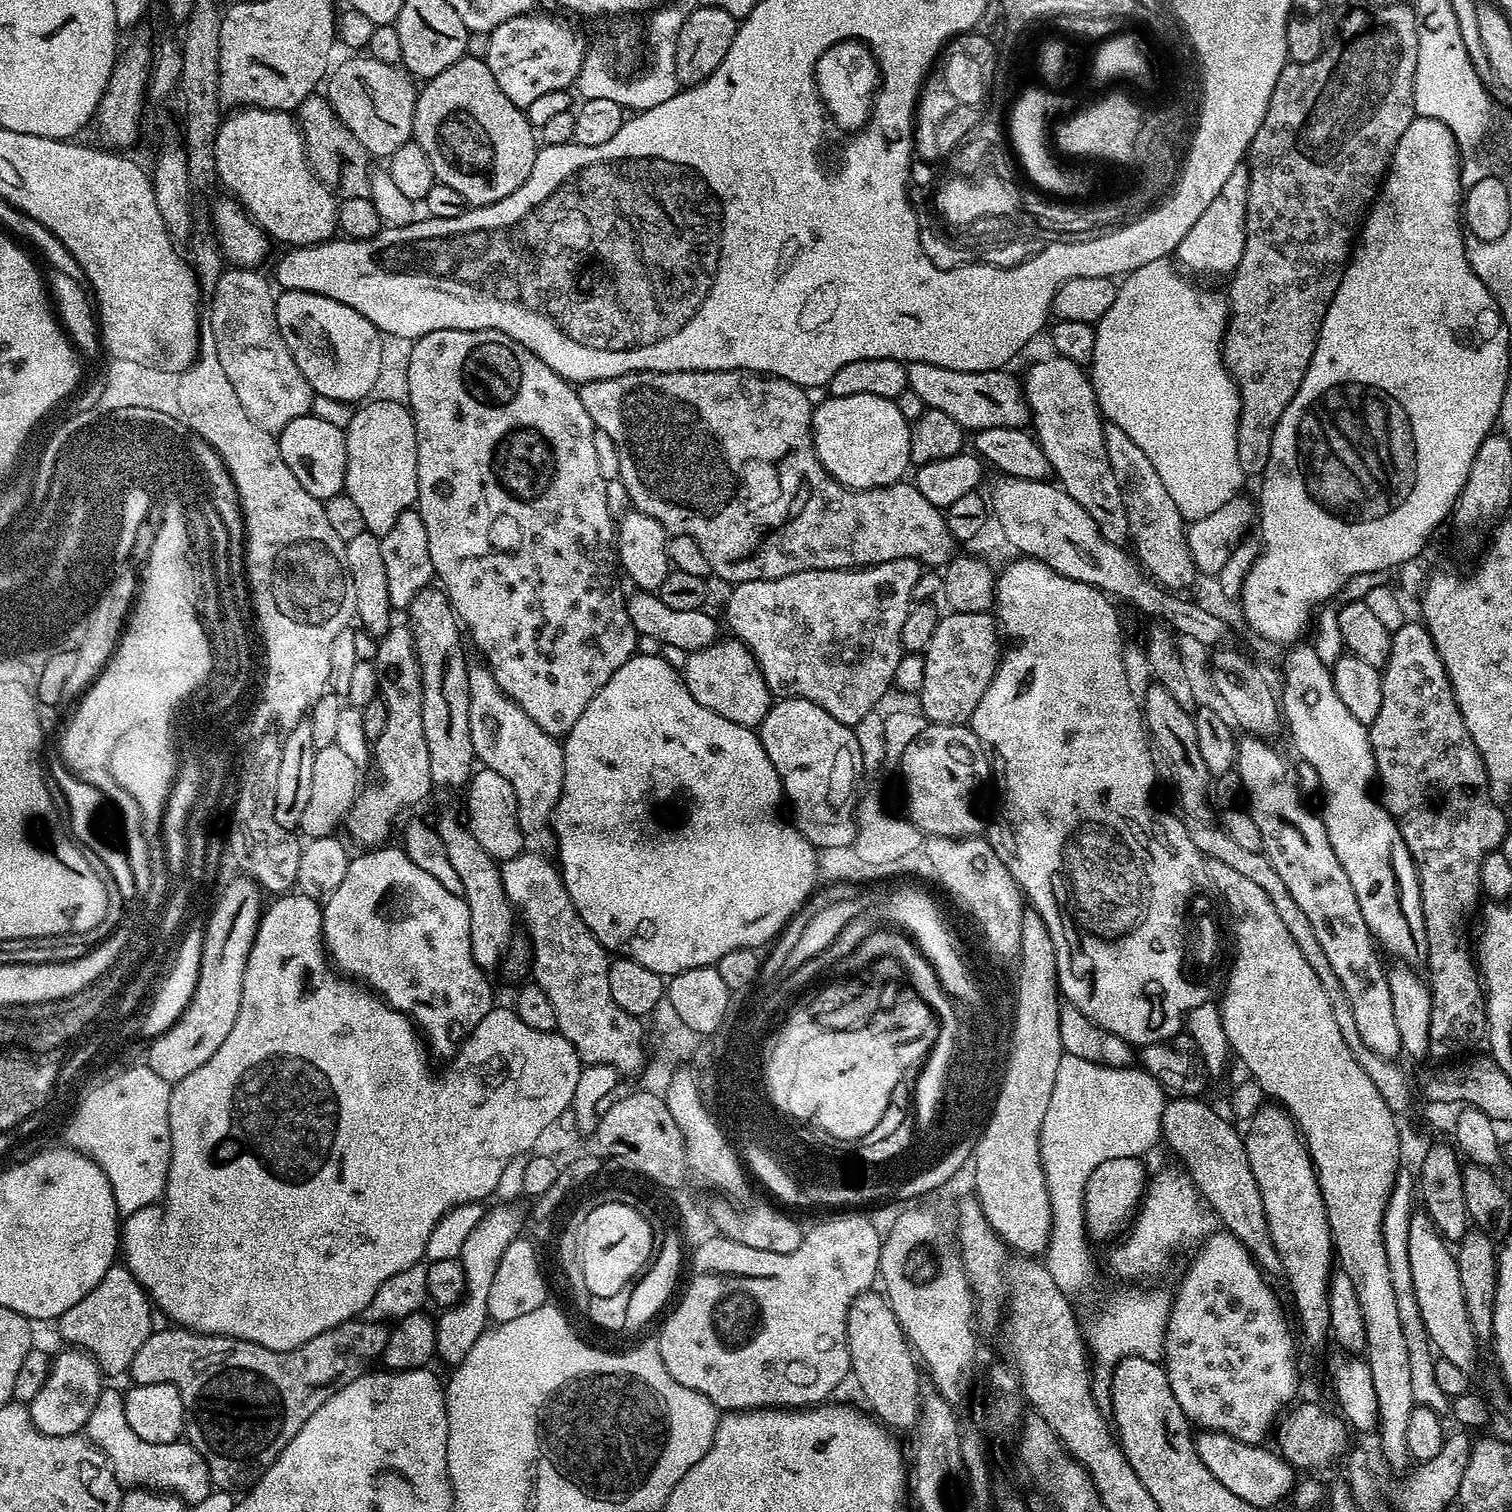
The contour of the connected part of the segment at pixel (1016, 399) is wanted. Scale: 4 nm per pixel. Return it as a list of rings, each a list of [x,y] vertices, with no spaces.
[[[916,362],[907,365],[907,380],[908,387],[914,390],[925,407],[950,415],[950,418],[954,418],[970,432],[993,429],[997,426],[1023,427],[1030,416],[1019,379],[1016,380],[1005,369],[964,372]]]

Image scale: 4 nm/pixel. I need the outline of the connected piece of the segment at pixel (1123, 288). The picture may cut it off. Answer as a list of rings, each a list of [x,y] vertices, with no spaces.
[[[1165,258],[1158,262],[1146,262],[1146,266],[1138,266],[1138,270],[1127,273],[1119,281],[1114,303],[1102,318],[1096,321],[1094,327],[1096,337],[1094,338],[1094,358],[1090,365],[1090,379],[1097,406],[1100,408],[1103,419],[1114,426],[1122,426],[1126,434],[1130,434],[1135,444],[1146,453],[1146,458],[1154,462],[1154,470],[1158,470],[1158,478],[1162,478],[1162,486],[1174,498],[1174,502],[1180,507],[1185,521],[1191,522],[1206,518],[1206,514],[1214,514],[1212,508],[1208,508],[1208,492],[1224,492],[1224,484],[1232,488],[1232,476],[1236,476],[1236,484],[1245,487],[1246,477],[1244,471],[1238,466],[1238,450],[1236,449],[1236,431],[1238,430],[1238,418],[1240,413],[1236,410],[1236,402],[1240,399],[1240,392],[1228,368],[1224,365],[1224,332],[1228,329],[1228,301],[1223,295],[1216,292],[1207,292],[1199,288],[1187,275],[1178,271],[1177,265],[1171,259]]]

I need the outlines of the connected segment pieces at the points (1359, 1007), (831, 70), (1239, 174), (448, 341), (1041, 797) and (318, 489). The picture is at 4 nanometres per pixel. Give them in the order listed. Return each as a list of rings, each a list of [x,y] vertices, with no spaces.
[[[1244,734],[1236,745],[1235,772],[1240,775],[1240,786],[1243,795],[1248,796],[1246,810],[1254,818],[1254,826],[1258,826],[1258,834],[1262,834],[1262,853],[1270,865],[1278,872],[1299,909],[1306,914],[1314,930],[1318,943],[1330,962],[1331,969],[1342,982],[1346,995],[1353,1006],[1355,1024],[1362,1036],[1362,1041],[1371,1051],[1386,1060],[1395,1061],[1401,1055],[1398,1025],[1394,1022],[1394,1005],[1390,999],[1390,984],[1386,964],[1380,961],[1378,945],[1372,938],[1372,931],[1366,926],[1366,918],[1362,918],[1362,906],[1358,906],[1358,898],[1354,894],[1354,886],[1350,886],[1350,878],[1346,878],[1346,870],[1342,870],[1342,862],[1338,862],[1338,854],[1334,854],[1334,846],[1330,846],[1330,838],[1326,834],[1326,826],[1319,815],[1316,816],[1307,808],[1305,797],[1296,785],[1296,774],[1293,765],[1267,739],[1257,735]]]
[[[844,40],[828,47],[819,58],[815,68],[816,88],[825,111],[836,118],[842,130],[857,132],[867,124],[879,91],[880,66],[871,48],[863,41]]]
[[[1241,166],[1226,178],[1222,190],[1206,211],[1190,226],[1190,234],[1182,237],[1174,253],[1174,260],[1185,273],[1196,276],[1231,277],[1238,262],[1242,262],[1242,250],[1246,246],[1246,198],[1250,194],[1250,178],[1247,167]]]
[[[434,330],[415,340],[409,348],[412,349],[408,352],[406,403],[412,409],[418,442],[418,511],[422,522],[426,522],[435,579],[448,595],[470,640],[472,635],[477,650],[484,655],[483,663],[492,671],[494,682],[498,682],[500,689],[522,711],[530,714],[546,734],[563,738],[574,722],[582,718],[582,710],[590,706],[594,694],[610,682],[614,670],[638,652],[638,633],[628,614],[625,593],[616,589],[618,557],[614,547],[614,518],[606,502],[608,480],[600,469],[600,456],[596,453],[598,429],[590,414],[586,414],[579,391],[569,381],[550,370],[550,366],[526,350],[526,346],[498,330]]]
[[[1016,559],[1013,564],[999,569],[996,578],[994,616],[1006,647],[994,678],[990,686],[986,686],[986,694],[982,694],[982,702],[978,702],[970,721],[972,733],[979,738],[980,743],[991,749],[994,756],[996,751],[997,758],[1004,763],[1004,777],[1000,780],[1000,817],[989,826],[986,839],[994,854],[1002,858],[1031,911],[1037,912],[1042,922],[1046,922],[1046,930],[1050,930],[1056,955],[1056,981],[1060,984],[1063,999],[1082,1010],[1086,1018],[1118,1034],[1133,1046],[1169,1040],[1185,1027],[1188,1011],[1204,1008],[1207,1000],[1212,995],[1215,997],[1225,982],[1230,956],[1224,953],[1224,940],[1220,937],[1224,920],[1218,909],[1211,908],[1204,901],[1217,899],[1216,887],[1208,877],[1205,857],[1190,842],[1181,817],[1163,812],[1152,801],[1152,791],[1156,788],[1157,761],[1150,751],[1150,737],[1144,727],[1137,693],[1136,696],[1132,693],[1128,676],[1124,673],[1124,632],[1120,629],[1116,604],[1095,585],[1063,577],[1040,560]]]
[[[313,414],[294,418],[278,434],[282,462],[290,466],[294,478],[302,482],[309,494],[314,494],[322,502],[329,502],[336,495],[344,492],[344,479],[346,478],[346,432],[345,429],[326,422]]]

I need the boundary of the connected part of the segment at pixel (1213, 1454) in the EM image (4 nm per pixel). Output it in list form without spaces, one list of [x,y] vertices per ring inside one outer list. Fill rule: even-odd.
[[[1200,1430],[1195,1433],[1198,1458],[1230,1490],[1230,1494],[1238,1494],[1242,1502],[1250,1502],[1258,1510],[1272,1508],[1280,1504],[1284,1499],[1293,1495],[1298,1483],[1297,1469],[1291,1466],[1280,1453],[1268,1446],[1247,1444],[1236,1438],[1230,1438],[1230,1434]]]

